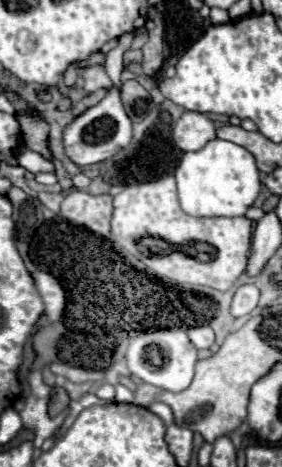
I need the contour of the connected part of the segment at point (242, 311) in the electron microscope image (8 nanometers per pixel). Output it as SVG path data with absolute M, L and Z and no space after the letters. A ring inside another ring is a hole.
M240 285L234 293L232 315L234 317L250 315L252 309L258 305L258 297L260 297L260 291L256 289L256 285Z

